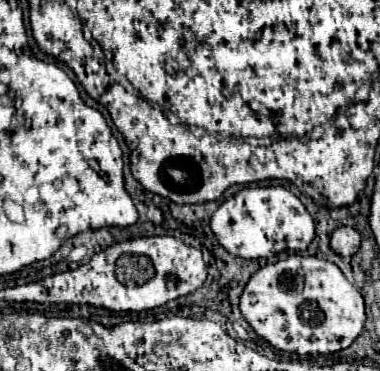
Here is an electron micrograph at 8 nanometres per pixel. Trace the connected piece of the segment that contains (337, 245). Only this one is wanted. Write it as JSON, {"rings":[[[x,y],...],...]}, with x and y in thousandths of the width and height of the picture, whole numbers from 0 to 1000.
{"rings":[[[889,612],[868,639],[868,666],[900,693],[926,693],[947,671],[947,628],[926,612]]]}

